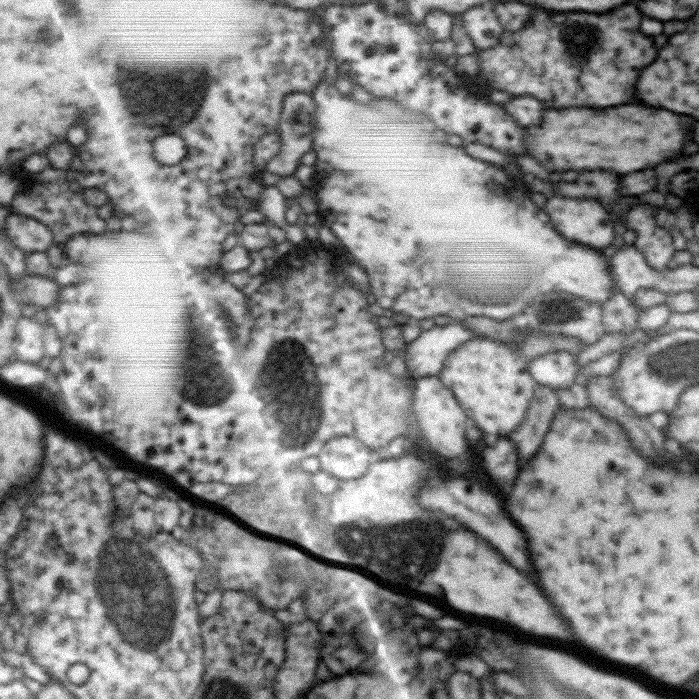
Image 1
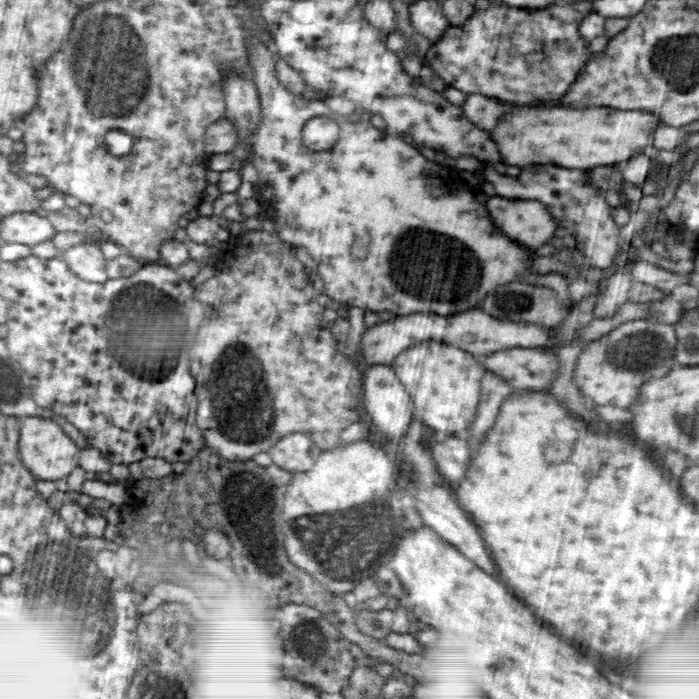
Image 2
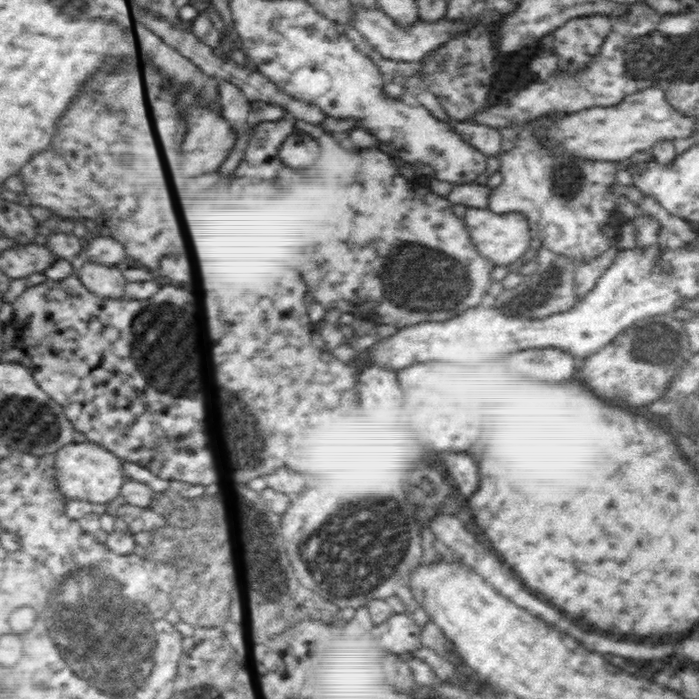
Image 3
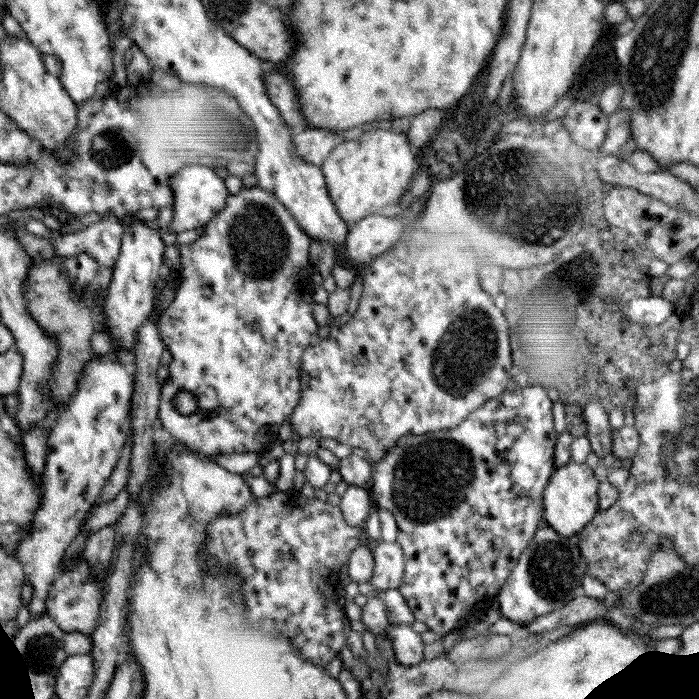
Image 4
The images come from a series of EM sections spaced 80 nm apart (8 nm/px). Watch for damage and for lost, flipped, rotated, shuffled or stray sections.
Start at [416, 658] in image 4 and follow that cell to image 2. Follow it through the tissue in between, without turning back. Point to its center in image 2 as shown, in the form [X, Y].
[29, 229]

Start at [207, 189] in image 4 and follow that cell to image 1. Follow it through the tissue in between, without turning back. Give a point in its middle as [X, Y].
[584, 222]

